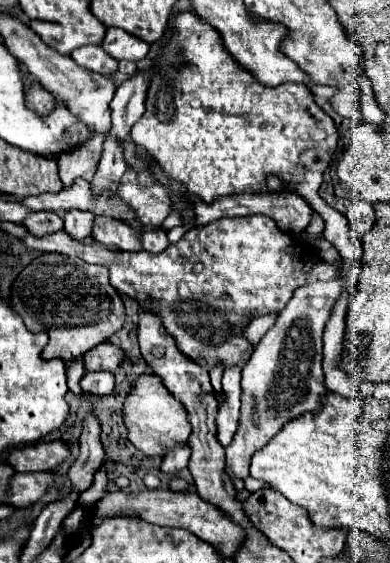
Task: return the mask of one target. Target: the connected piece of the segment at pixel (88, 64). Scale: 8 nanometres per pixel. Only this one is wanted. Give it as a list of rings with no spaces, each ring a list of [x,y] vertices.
[[[87,45],[87,47],[79,47],[71,53],[73,61],[85,69],[97,71],[101,75],[111,75],[117,73],[119,63],[115,59],[111,59],[111,55],[107,55],[101,45]]]

